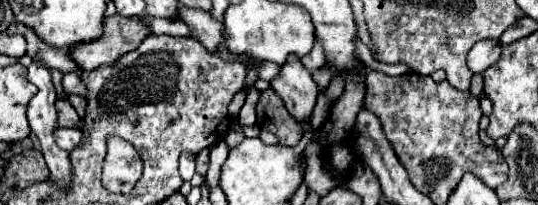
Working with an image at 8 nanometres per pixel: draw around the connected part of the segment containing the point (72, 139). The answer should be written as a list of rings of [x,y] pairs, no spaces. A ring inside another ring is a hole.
[[[56,129],[56,143],[66,149],[72,151],[78,143],[82,143],[82,131],[76,129]]]

